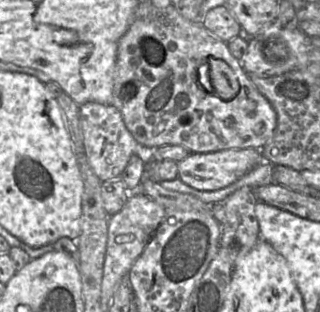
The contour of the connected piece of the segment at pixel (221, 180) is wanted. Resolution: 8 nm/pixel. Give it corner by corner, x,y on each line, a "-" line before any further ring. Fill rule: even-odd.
227,149
190,153
178,162
178,178
201,191
216,191
235,183
264,161
261,150

